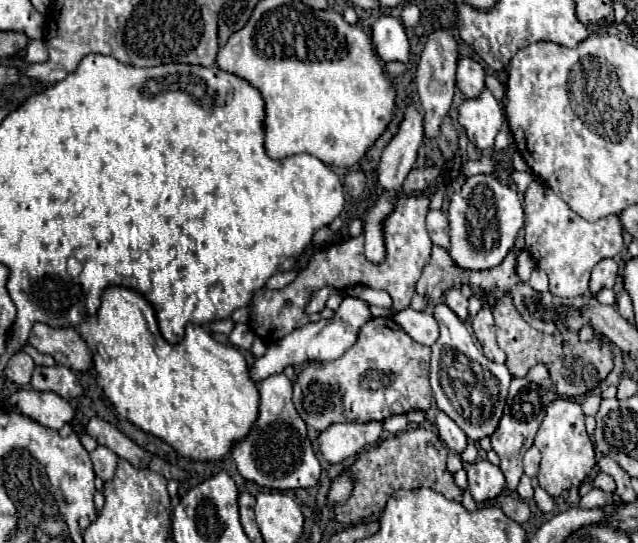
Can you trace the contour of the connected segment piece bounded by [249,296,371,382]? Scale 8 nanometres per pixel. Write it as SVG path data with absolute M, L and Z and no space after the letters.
M345 296L341 306L335 310L333 318L329 320L319 320L319 322L309 322L297 330L293 330L291 334L287 334L283 340L279 340L277 344L271 344L267 354L261 358L255 358L251 370L253 380L261 382L267 376L273 374L281 374L285 366L297 366L303 362L329 362L329 360L337 360L339 356L343 356L355 342L357 342L357 334L361 330L361 326L371 318L371 310L369 304L361 298L353 298L353 296Z

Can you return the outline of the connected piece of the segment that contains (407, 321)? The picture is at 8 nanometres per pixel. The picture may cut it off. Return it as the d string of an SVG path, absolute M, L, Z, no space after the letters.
M405 308L401 312L397 312L393 316L393 320L401 326L401 330L405 334L409 334L415 342L423 344L423 346L431 346L437 340L437 322L433 316L413 310L413 308Z

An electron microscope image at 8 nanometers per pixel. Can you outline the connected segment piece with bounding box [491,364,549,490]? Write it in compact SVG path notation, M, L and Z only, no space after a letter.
M543 364L533 366L525 378L513 378L503 416L499 420L497 430L491 434L491 446L499 454L499 460L501 460L499 466L505 474L507 488L511 490L515 490L519 484L519 478L523 474L523 464L521 464L523 456L533 446L533 438L545 416L545 408L549 404L547 394L549 394L549 372Z

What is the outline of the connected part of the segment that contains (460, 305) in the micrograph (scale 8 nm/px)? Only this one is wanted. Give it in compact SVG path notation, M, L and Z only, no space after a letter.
M457 288L449 290L449 292L445 294L445 304L447 304L461 320L467 318L467 314L469 314L469 310L467 310L467 298L461 294L461 290L457 290Z

